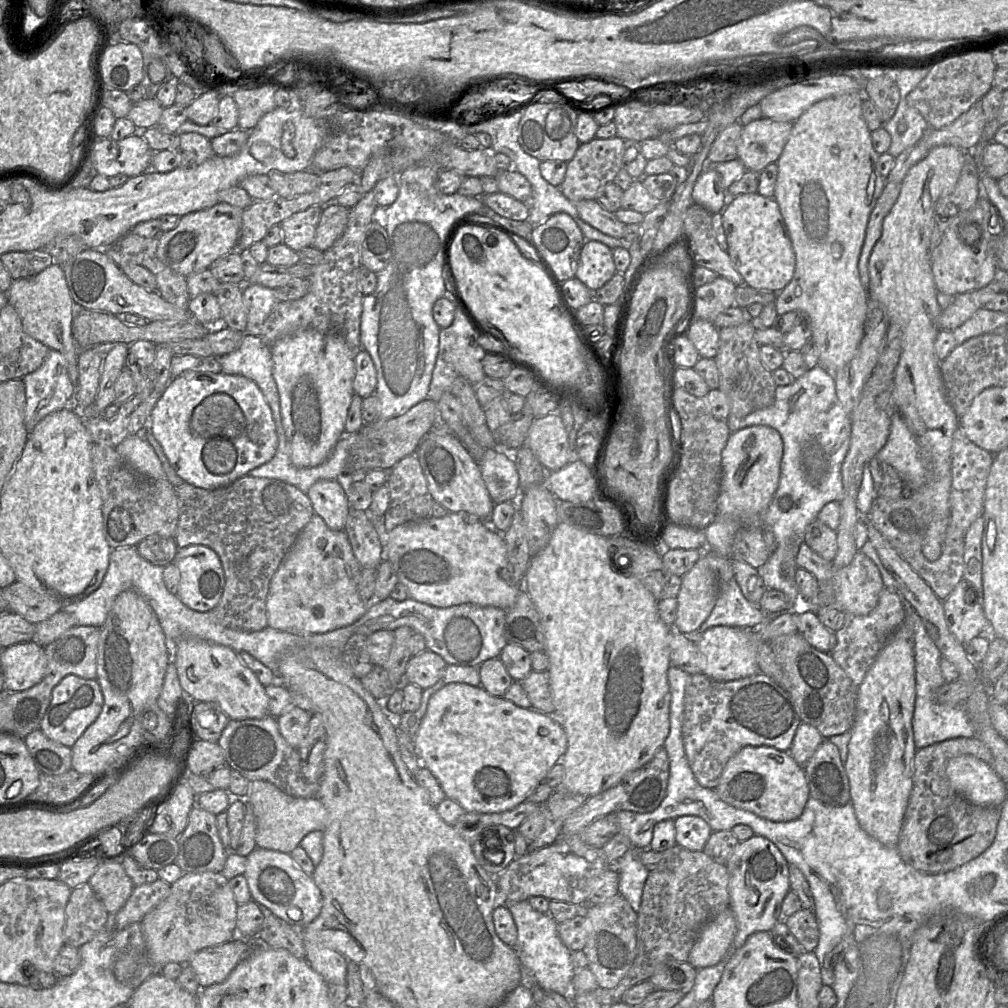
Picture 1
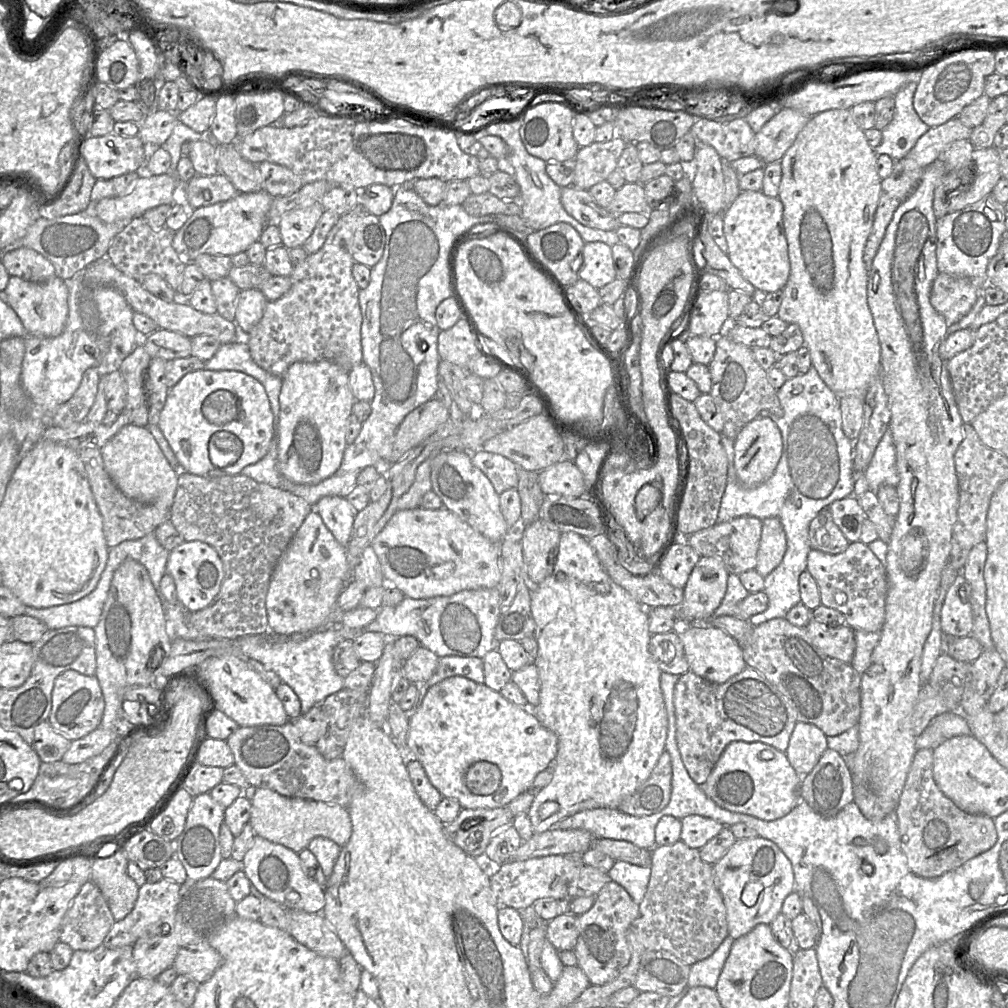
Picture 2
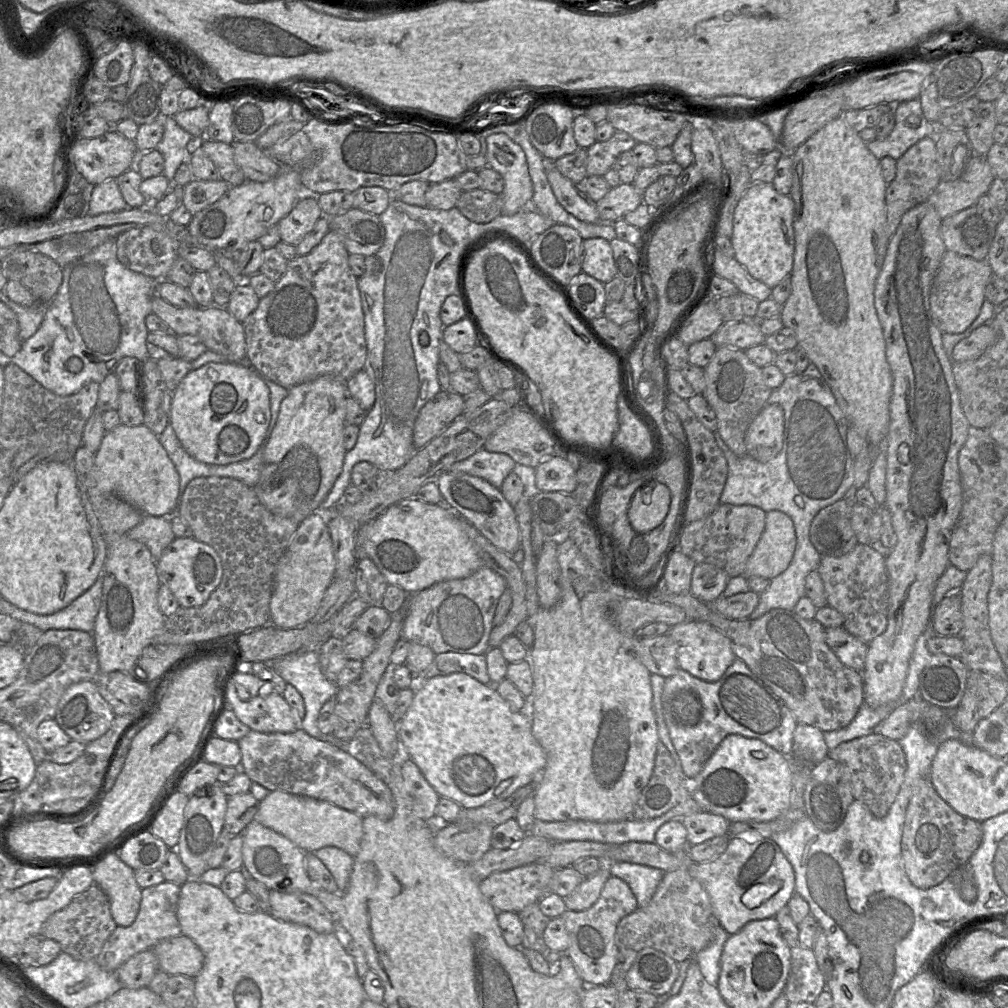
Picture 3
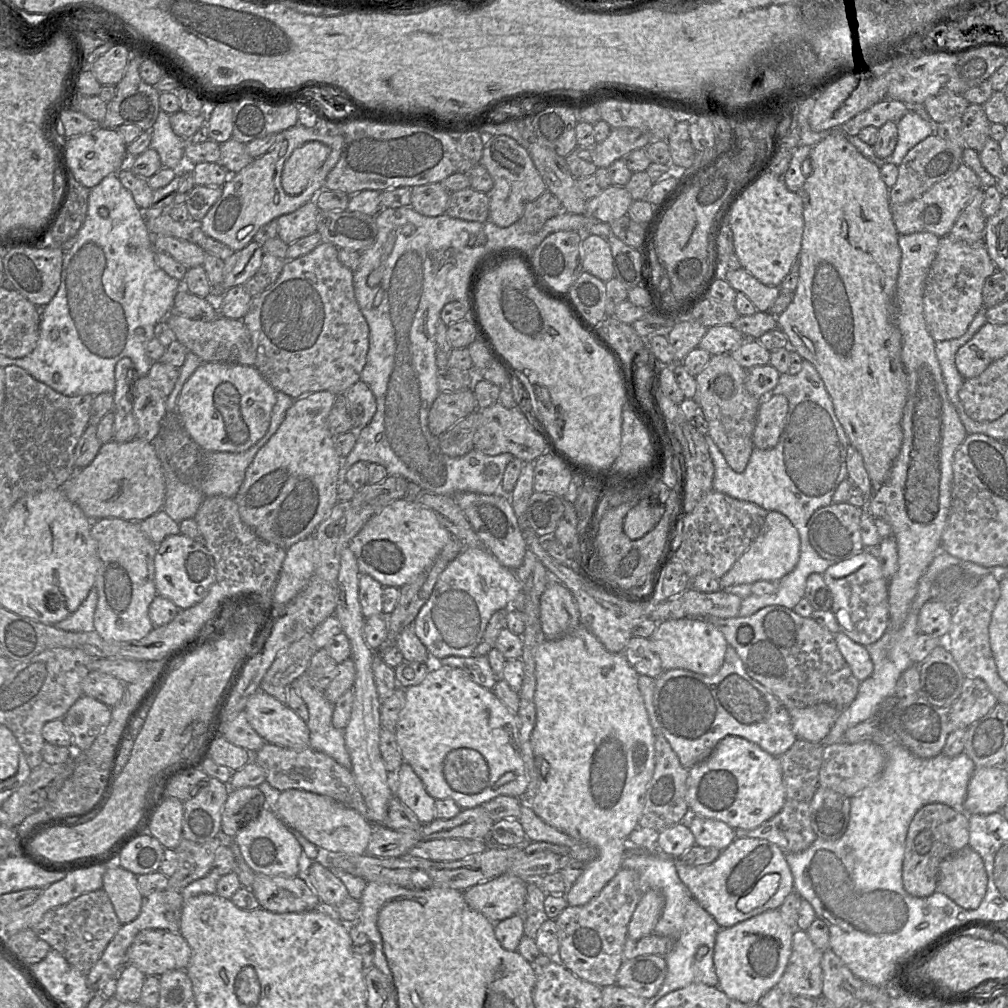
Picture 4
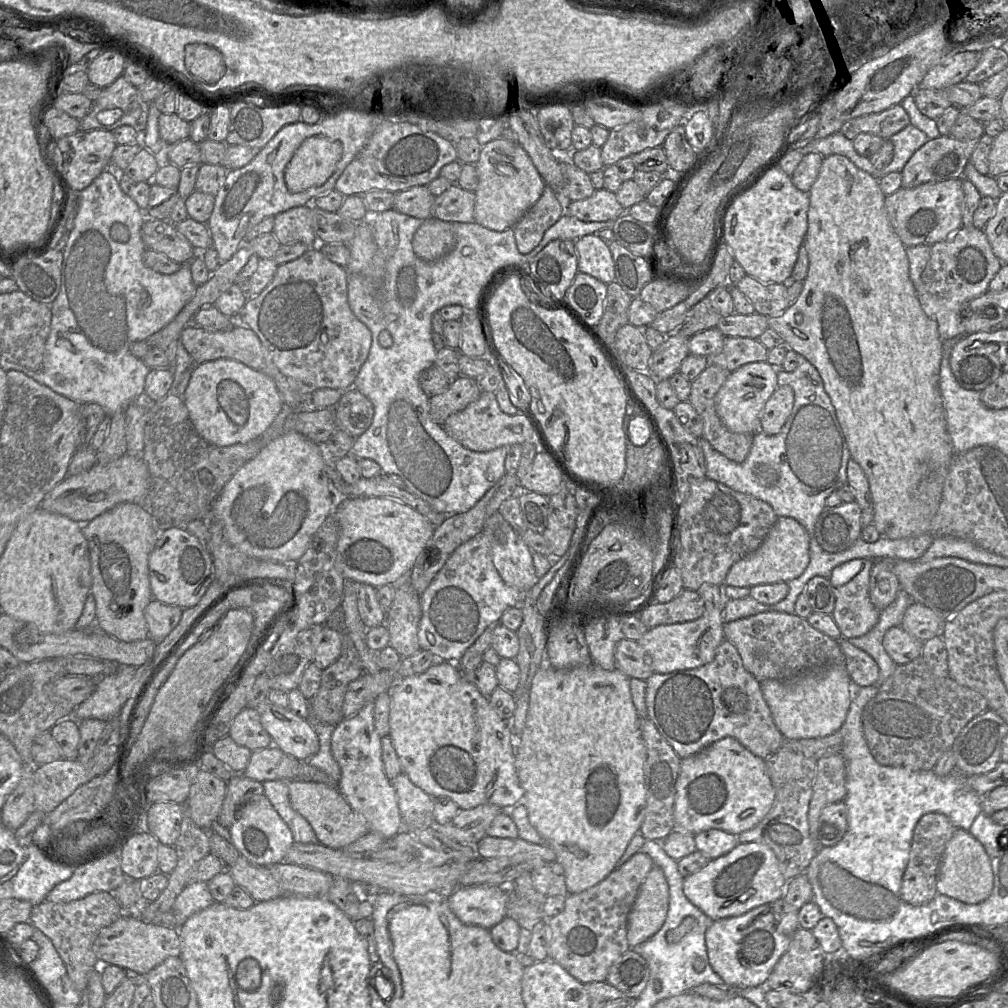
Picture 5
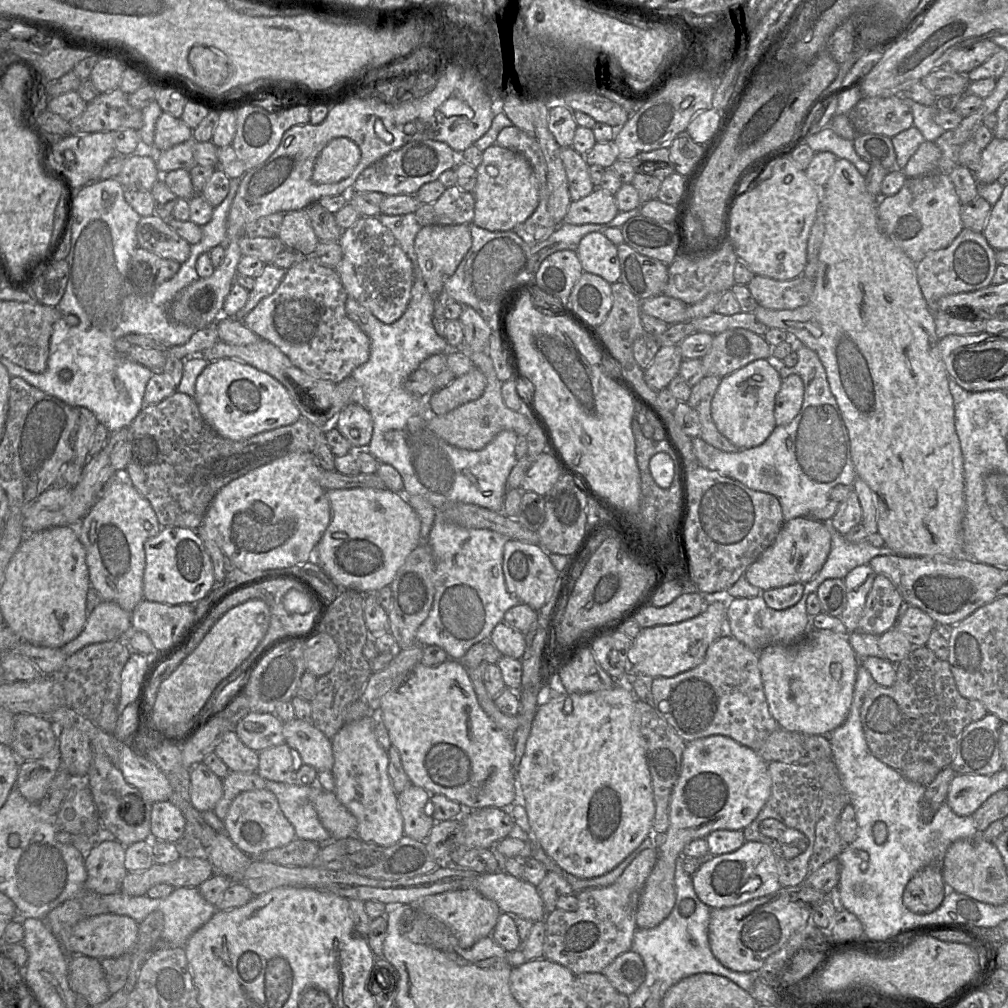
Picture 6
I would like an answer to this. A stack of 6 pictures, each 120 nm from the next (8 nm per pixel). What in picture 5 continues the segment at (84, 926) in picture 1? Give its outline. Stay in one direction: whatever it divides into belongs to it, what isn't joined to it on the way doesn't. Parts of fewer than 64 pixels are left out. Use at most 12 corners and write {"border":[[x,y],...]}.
{"border":[[112,892],[43,901],[28,922],[52,941],[75,988],[100,965],[99,932],[121,915]]}

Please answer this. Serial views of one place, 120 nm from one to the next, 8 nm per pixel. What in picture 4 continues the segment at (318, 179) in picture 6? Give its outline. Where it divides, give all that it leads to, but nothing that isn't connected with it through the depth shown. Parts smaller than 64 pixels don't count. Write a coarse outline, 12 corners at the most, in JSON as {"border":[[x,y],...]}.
{"border":[[318,141],[295,149],[281,182],[289,195],[302,193],[330,152]]}

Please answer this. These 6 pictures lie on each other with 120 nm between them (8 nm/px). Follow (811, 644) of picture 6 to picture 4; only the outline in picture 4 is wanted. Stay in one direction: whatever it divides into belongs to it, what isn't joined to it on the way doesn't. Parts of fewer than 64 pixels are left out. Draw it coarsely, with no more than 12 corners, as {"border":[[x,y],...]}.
{"border":[[828,703],[789,710],[797,739],[822,744],[840,711]]}

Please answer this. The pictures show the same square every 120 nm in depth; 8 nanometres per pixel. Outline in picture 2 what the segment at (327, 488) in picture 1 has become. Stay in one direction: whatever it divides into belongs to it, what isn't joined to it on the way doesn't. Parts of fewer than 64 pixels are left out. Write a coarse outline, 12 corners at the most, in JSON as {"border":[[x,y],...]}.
{"border":[[324,496],[313,509],[347,547],[356,514],[342,496]]}

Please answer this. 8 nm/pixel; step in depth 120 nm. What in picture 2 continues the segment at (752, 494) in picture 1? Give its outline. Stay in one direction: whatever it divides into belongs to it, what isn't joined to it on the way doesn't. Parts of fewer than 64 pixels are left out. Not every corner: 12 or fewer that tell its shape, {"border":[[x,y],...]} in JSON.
{"border":[[768,417],[734,440],[738,480],[756,487],[774,473],[781,431]]}

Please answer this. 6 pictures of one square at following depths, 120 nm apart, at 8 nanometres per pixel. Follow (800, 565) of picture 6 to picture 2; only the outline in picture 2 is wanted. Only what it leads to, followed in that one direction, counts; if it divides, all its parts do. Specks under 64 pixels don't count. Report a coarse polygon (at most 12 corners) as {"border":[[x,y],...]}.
{"border":[[764,519],[755,570],[765,578],[781,563],[786,534]]}

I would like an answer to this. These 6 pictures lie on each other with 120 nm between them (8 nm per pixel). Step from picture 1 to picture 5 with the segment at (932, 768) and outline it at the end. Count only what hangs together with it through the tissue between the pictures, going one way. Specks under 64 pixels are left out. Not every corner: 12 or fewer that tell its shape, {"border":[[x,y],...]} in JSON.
{"border":[[938,812],[917,822],[901,897],[921,906],[937,893],[937,874],[956,831]]}

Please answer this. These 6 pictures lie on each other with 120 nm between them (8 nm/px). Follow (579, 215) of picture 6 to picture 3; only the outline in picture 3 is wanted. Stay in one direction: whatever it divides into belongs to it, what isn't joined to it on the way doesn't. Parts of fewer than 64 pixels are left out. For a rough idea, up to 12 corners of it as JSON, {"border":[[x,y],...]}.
{"border":[[621,183],[596,202],[601,222],[615,222],[643,202]]}

